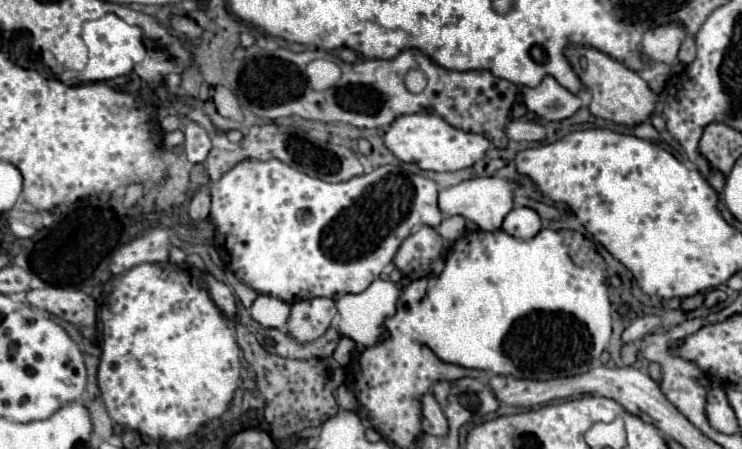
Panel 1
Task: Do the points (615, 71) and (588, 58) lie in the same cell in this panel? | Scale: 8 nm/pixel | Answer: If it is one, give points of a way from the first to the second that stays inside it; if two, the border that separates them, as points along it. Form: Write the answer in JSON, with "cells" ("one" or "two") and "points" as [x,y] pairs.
{"cells":"one","points":[[601,57]]}

